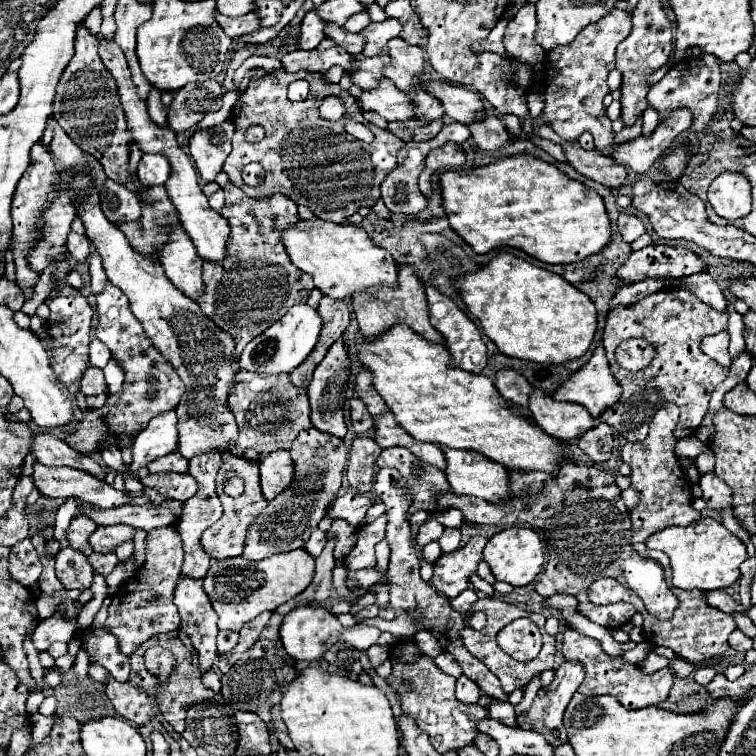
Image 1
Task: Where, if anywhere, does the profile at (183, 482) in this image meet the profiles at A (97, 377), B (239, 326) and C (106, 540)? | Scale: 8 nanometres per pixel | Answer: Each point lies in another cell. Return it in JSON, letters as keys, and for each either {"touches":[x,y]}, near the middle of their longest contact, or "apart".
{"A":"apart","B":"apart","C":"apart"}

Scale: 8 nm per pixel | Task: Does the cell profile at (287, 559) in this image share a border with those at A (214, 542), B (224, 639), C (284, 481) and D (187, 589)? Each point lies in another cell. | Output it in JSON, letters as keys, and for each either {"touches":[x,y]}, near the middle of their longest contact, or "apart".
{"A":{"touches":[225,558]},"B":{"touches":[229,629]},"C":"apart","D":{"touches":[211,604]}}

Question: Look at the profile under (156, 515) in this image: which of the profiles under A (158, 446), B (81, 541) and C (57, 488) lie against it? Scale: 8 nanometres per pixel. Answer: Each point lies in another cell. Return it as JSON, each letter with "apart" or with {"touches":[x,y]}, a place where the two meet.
{"A":"apart","B":{"touches":[87,517]},"C":{"touches":[110,508]}}

